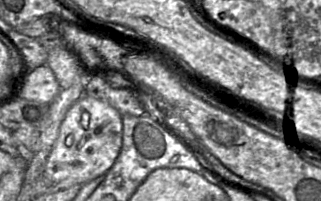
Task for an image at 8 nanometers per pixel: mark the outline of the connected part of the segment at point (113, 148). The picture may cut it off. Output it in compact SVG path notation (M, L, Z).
M84 94L66 112L47 157L43 176L53 183L72 180L84 184L105 175L119 155L122 132L122 115L106 102Z

